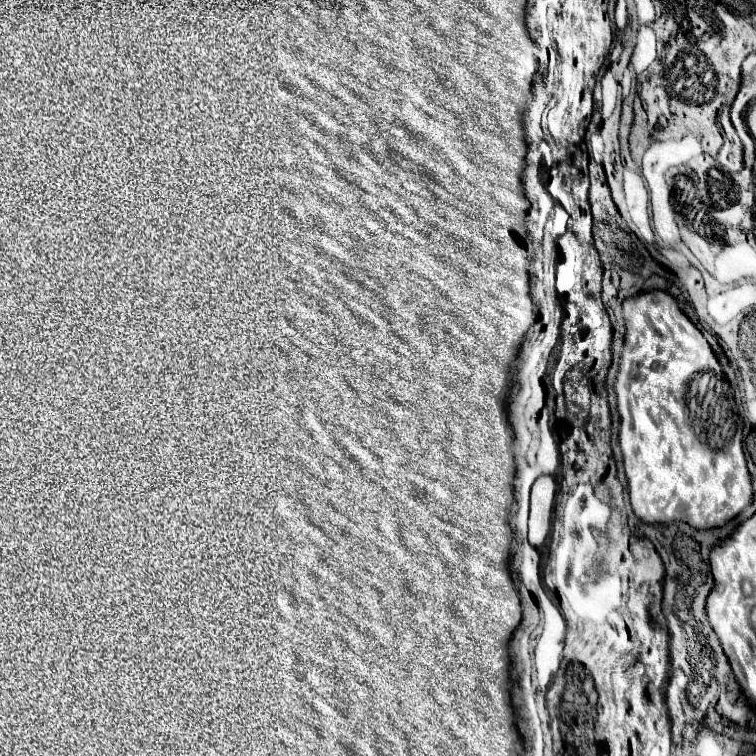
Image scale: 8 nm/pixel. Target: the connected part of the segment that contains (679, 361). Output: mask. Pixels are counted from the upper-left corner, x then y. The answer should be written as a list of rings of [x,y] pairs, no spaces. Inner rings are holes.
[[[663,290],[643,292],[623,300],[623,316],[627,332],[615,392],[621,414],[619,446],[623,450],[625,474],[629,480],[631,508],[645,524],[669,524],[679,520],[697,530],[719,528],[751,504],[751,476],[743,444],[733,444],[733,448],[709,448],[709,444],[701,444],[701,440],[697,440],[697,432],[693,432],[693,428],[689,428],[689,420],[685,420],[685,392],[693,388],[689,380],[697,380],[701,372],[723,372],[721,364],[713,358],[713,350],[705,336],[681,312],[677,300]]]

